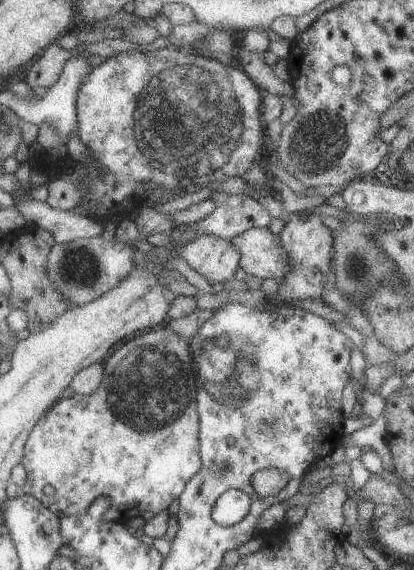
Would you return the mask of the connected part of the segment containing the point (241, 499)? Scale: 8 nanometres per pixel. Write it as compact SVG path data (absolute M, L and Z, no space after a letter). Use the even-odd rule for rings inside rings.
M238 489L225 490L213 502L211 519L220 526L235 525L244 515L250 497Z

